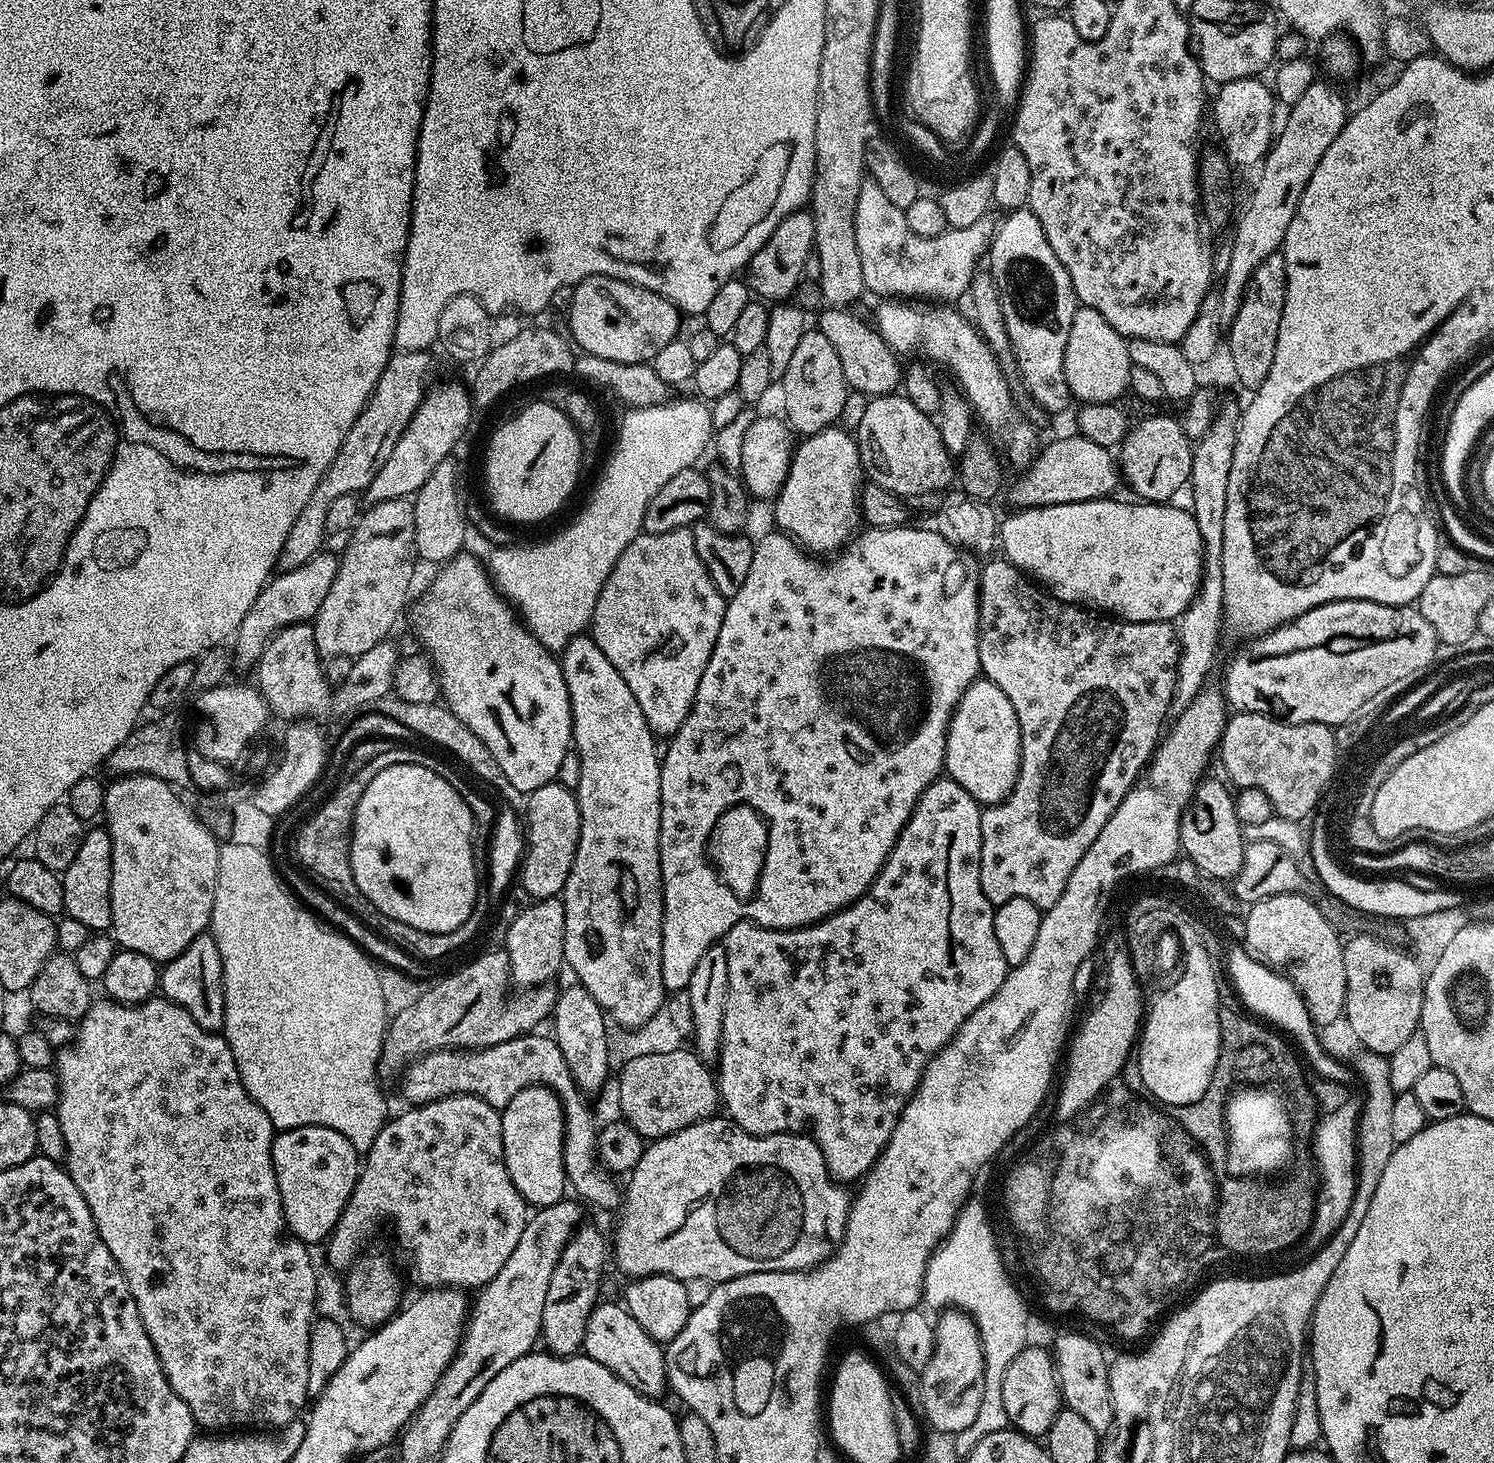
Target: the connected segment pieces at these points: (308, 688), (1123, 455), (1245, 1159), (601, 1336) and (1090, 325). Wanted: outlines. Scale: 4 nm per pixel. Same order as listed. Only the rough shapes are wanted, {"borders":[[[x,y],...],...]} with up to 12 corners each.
{"borders":[[[311,623],[277,632],[255,683],[284,722],[321,718],[334,688]],[[1150,416],[1118,450],[1137,499],[1167,503],[1191,481],[1191,439]],[[1264,1086],[1226,1105],[1233,1177],[1264,1178],[1292,1156],[1290,1108]],[[600,1302],[583,1355],[649,1398],[669,1391],[665,1349],[623,1303]],[[1077,307],[1066,382],[1080,404],[1129,391],[1128,340]]]}

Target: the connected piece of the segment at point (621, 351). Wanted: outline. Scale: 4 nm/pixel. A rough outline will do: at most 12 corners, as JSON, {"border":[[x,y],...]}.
{"border":[[618,278],[575,285],[581,353],[646,364],[681,335],[665,296]]}

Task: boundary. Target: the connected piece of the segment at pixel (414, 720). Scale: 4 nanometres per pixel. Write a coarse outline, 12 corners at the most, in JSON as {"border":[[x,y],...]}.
{"border":[[389,694],[374,711],[445,748],[505,805],[525,807],[486,742],[443,703]]}

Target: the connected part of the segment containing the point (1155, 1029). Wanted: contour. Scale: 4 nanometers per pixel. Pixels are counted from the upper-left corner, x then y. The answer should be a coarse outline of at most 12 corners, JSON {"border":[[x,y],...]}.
{"border":[[1210,961],[1146,1012],[1140,1080],[1159,1103],[1206,1094],[1222,992]]}

